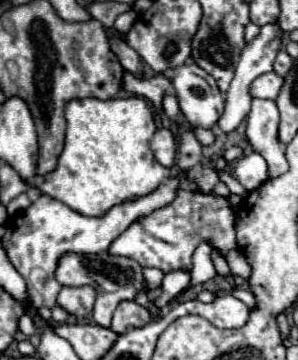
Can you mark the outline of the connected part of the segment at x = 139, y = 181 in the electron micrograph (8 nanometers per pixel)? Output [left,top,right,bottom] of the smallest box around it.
[36,98,172,216]

